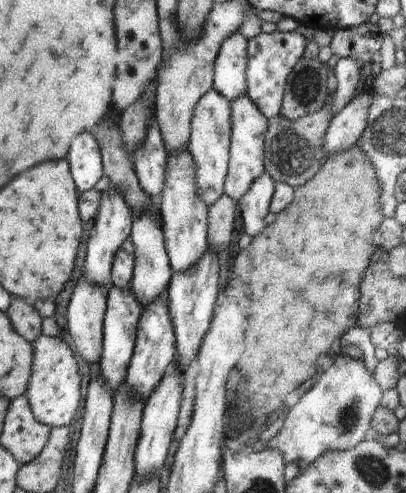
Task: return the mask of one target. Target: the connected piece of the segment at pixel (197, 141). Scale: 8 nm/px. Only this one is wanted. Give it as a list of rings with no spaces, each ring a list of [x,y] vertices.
[[[214,87],[211,88],[212,92],[208,91],[208,96],[204,96],[204,100],[200,101],[200,108],[196,108],[196,120],[192,120],[191,122],[191,133],[192,133],[192,148],[187,148],[187,150],[192,150],[191,155],[195,159],[196,163],[196,180],[197,184],[199,186],[199,194],[203,197],[203,199],[211,206],[211,204],[214,204],[218,198],[222,196],[222,192],[224,192],[224,178],[227,178],[226,176],[226,170],[228,170],[228,132],[230,132],[230,102],[228,102],[227,97],[223,95],[223,93],[219,93]]]

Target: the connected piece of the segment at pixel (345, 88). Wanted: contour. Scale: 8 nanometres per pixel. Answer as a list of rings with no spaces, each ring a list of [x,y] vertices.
[[[346,57],[338,60],[333,70],[337,80],[337,89],[331,103],[333,114],[356,96],[356,88],[360,82],[360,68],[361,65],[353,58]]]

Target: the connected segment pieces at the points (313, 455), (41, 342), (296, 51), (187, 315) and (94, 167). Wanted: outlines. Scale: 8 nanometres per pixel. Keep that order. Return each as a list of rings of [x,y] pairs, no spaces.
[[[338,352],[330,368],[319,377],[316,384],[290,408],[276,436],[267,442],[268,447],[283,452],[287,461],[296,462],[301,470],[328,451],[343,451],[362,443],[370,428],[370,420],[381,405],[380,398],[383,398],[380,385],[372,378],[362,358]]]
[[[39,336],[35,344],[35,366],[32,371],[31,384],[26,396],[33,417],[49,427],[69,426],[80,406],[80,385],[82,379],[78,374],[79,364],[76,353],[60,337]]]
[[[276,30],[270,34],[261,32],[258,36],[247,40],[249,56],[247,95],[266,118],[271,119],[281,114],[287,76],[294,65],[304,56],[306,45],[306,40],[296,30],[290,32]]]
[[[208,251],[191,270],[174,273],[169,284],[169,313],[174,325],[177,356],[175,360],[178,370],[182,372],[190,361],[198,354],[202,342],[211,326],[212,310],[218,296],[218,255]]]
[[[89,131],[81,132],[72,139],[72,152],[65,158],[72,167],[72,176],[78,186],[78,192],[94,189],[96,182],[103,176],[103,162],[98,143]]]

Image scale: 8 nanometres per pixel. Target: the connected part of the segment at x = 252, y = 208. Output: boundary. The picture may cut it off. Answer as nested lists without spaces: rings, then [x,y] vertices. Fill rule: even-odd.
[[[262,174],[252,184],[247,194],[237,203],[240,204],[245,233],[254,238],[267,225],[264,221],[275,191],[276,183],[270,175]]]

